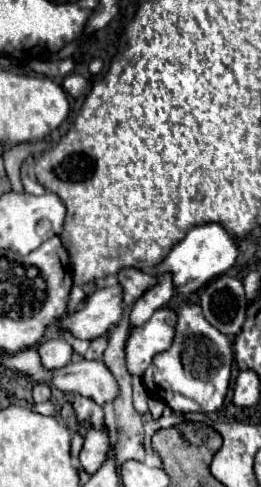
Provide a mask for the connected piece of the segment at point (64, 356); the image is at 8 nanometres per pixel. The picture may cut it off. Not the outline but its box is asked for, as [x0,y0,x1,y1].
[38,338,74,368]

